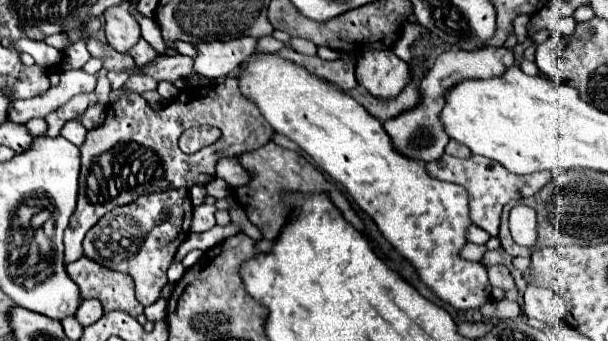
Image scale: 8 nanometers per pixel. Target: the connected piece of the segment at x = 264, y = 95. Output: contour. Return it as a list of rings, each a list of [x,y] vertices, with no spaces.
[[[254,51],[246,61],[238,67],[238,87],[242,95],[260,109],[264,119],[272,125],[272,129],[280,135],[286,135],[294,143],[304,149],[320,169],[324,169],[334,181],[342,183],[356,205],[376,223],[382,237],[398,251],[418,273],[420,281],[442,301],[450,303],[456,309],[480,309],[484,301],[492,295],[492,285],[488,281],[488,271],[482,263],[466,261],[460,257],[462,245],[466,245],[466,231],[474,221],[470,219],[468,191],[460,189],[460,185],[452,185],[446,181],[436,181],[436,177],[428,177],[426,161],[412,161],[402,153],[396,153],[392,145],[392,137],[384,133],[382,123],[372,117],[364,105],[360,105],[346,89],[340,85],[332,85],[330,81],[320,81],[314,73],[308,73],[302,65],[284,61],[276,57],[276,53],[260,53]]]

